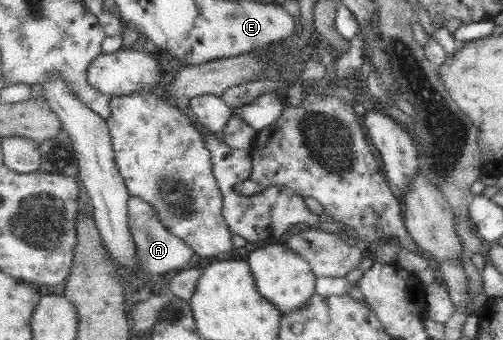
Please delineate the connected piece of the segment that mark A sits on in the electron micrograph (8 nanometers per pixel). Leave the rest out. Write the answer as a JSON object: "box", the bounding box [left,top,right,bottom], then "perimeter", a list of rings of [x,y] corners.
{"box":[128,197,197,276],"perimeter":[[[131,197],[128,202],[128,217],[129,217],[129,228],[132,230],[133,243],[138,249],[137,265],[139,265],[139,273],[146,276],[148,273],[151,275],[163,275],[168,271],[181,271],[185,270],[187,263],[191,261],[191,257],[197,257],[194,249],[181,240],[181,238],[176,237],[169,231],[168,227],[164,225],[164,222],[157,216],[157,210],[151,206],[151,203],[141,200],[141,198]]]}

